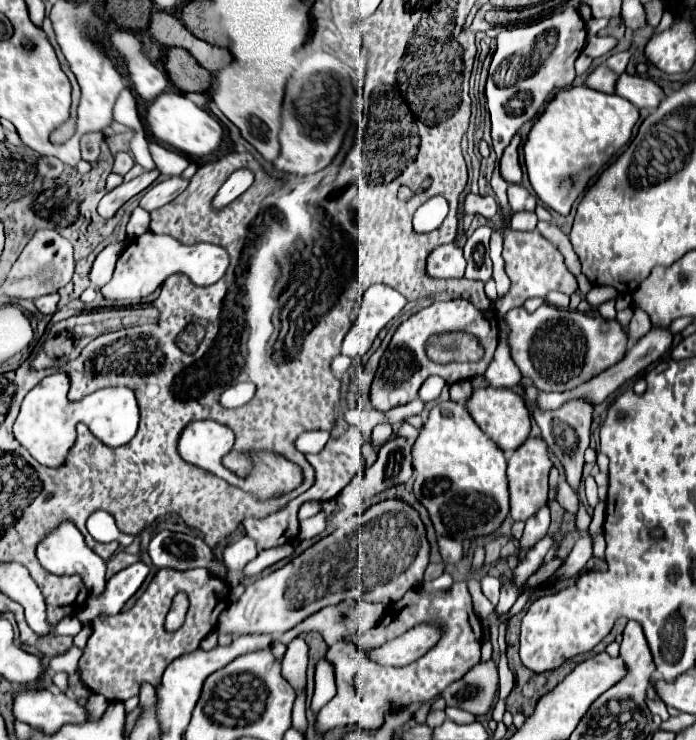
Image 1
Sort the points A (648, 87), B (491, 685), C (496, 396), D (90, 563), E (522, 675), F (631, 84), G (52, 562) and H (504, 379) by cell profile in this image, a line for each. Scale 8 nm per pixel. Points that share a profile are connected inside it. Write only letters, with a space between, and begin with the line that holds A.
A F
B
C
D G
E
H

